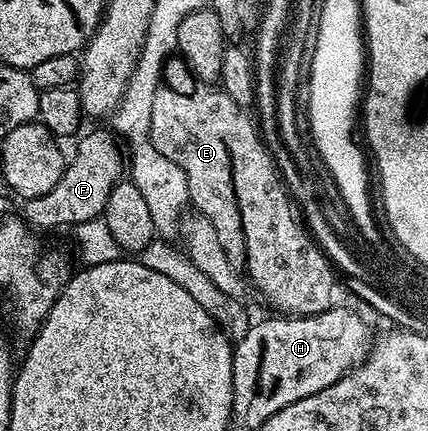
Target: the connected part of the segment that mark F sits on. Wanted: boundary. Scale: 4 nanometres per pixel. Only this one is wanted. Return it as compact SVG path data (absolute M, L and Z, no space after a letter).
M112 130L83 135L80 136L82 139L77 152L66 162L63 177L59 177L59 185L55 185L51 193L43 193L43 197L24 200L23 218L30 227L43 233L51 227L73 229L78 223L104 216L111 189L123 179L123 151Z

